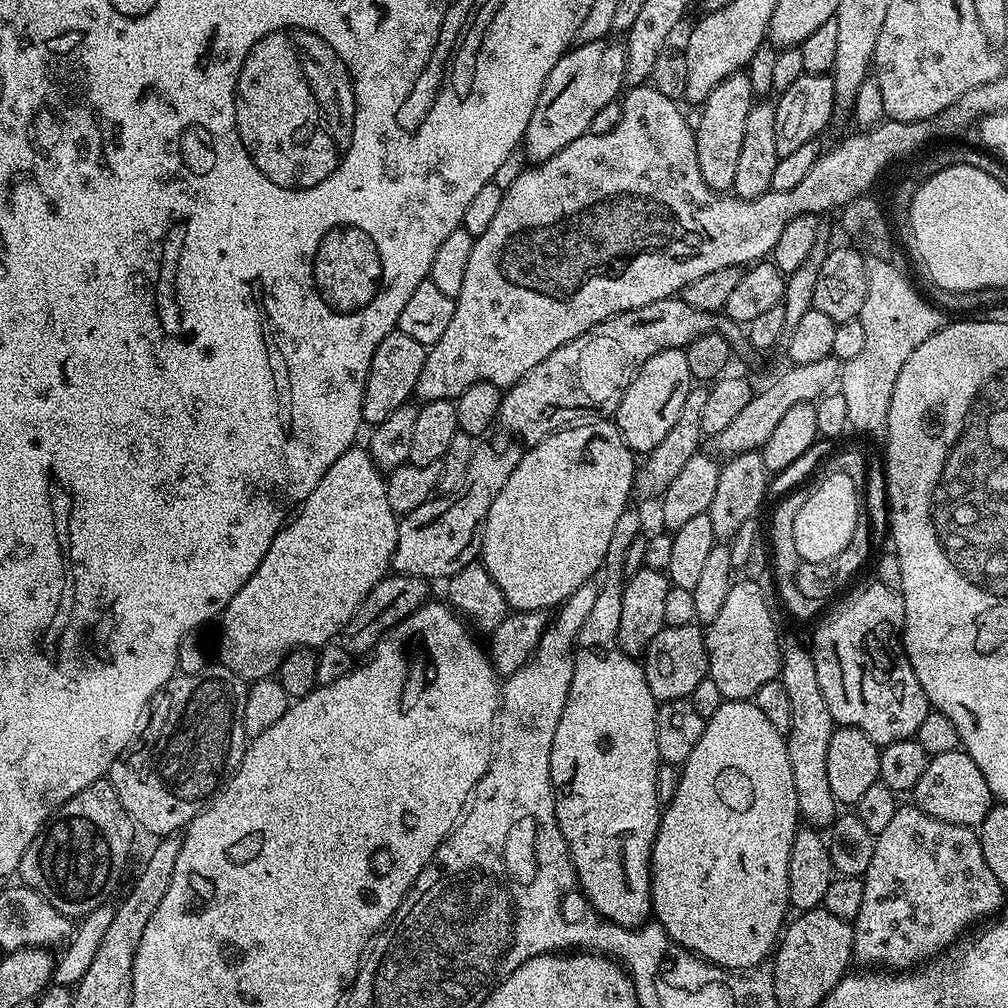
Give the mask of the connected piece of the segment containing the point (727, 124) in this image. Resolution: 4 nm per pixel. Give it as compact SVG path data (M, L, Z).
M741 70L730 74L702 101L699 109L700 121L695 121L696 153L698 154L698 170L702 170L702 178L708 188L715 192L727 193L734 182L734 174L738 167L738 154L742 151L742 133L746 127L746 114L750 114L754 97L747 71Z

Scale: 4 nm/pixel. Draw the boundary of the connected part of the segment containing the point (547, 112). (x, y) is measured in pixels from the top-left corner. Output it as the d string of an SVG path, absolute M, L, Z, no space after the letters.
M616 38L576 44L560 56L554 70L550 70L522 141L522 156L529 165L545 164L558 150L570 146L570 142L589 135L588 127L594 114L621 95L625 87L627 50L619 39L612 39Z

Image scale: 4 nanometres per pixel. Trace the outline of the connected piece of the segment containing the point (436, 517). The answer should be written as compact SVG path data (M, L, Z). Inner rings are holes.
M508 442L501 448L495 448L492 444L481 443L474 450L470 458L470 466L466 466L466 474L460 480L460 485L452 492L443 493L439 498L433 498L418 506L418 510L410 510L410 514L399 517L396 529L398 530L398 542L392 555L391 571L401 576L422 576L429 582L443 581L449 576L458 574L462 566L477 563L480 554L480 543L484 537L481 531L484 520L488 516L490 506L494 498L498 498L498 490L506 486L506 478L514 474L514 466L518 466L522 455L519 443Z

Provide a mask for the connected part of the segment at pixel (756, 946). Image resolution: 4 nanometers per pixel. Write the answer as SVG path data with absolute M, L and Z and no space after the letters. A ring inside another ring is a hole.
M725 700L712 716L704 721L704 733L698 738L698 746L690 754L688 761L680 768L678 794L663 809L658 826L658 834L652 847L652 916L655 923L662 925L666 934L675 944L683 946L687 952L693 952L701 960L717 964L729 970L756 970L773 955L782 935L786 917L790 912L788 903L788 867L790 866L790 846L798 831L800 811L798 798L794 790L794 770L790 770L790 754L785 733L774 730L770 721L758 710L752 700Z

